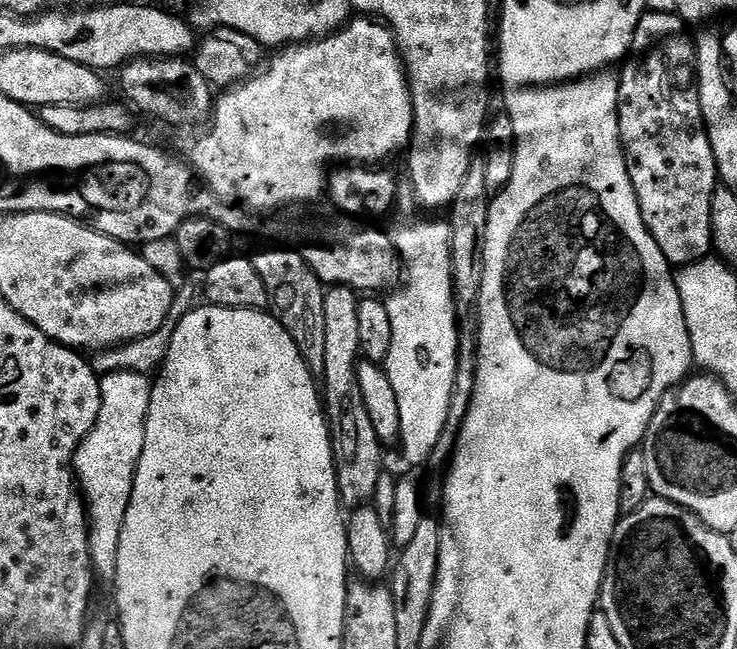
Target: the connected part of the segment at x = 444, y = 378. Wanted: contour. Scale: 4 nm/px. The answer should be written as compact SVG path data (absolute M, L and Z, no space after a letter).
M416 220L391 229L392 245L402 261L402 283L387 297L394 342L382 365L398 397L402 417L398 448L423 465L438 446L450 410L450 394L458 370L460 321L452 285L452 226L440 220Z

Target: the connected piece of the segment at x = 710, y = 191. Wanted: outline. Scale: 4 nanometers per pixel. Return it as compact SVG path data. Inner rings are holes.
M650 12L644 13L644 17L638 22L638 26L632 35L632 47L623 61L618 72L620 89L618 90L618 118L620 119L620 145L624 147L626 166L630 174L630 182L634 186L634 194L638 198L638 206L642 210L642 218L664 257L673 266L692 264L695 260L703 260L713 251L712 223L710 222L710 202L714 198L714 190L718 187L718 173L716 171L716 159L714 150L710 146L708 128L704 124L704 115L700 105L700 85L696 74L696 50L693 37L683 20L676 12Z

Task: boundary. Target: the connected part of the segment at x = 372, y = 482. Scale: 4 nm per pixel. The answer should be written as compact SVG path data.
M332 286L324 293L322 311L326 317L326 362L324 363L324 411L328 418L328 432L332 436L332 457L336 463L336 481L340 487L340 499L343 507L355 510L367 505L373 499L379 475L385 472L385 445L380 443L378 434L374 434L374 426L370 423L370 410L366 410L366 402L362 402L362 386L358 386L358 365L362 363L360 343L358 342L358 306L361 297L355 288Z

